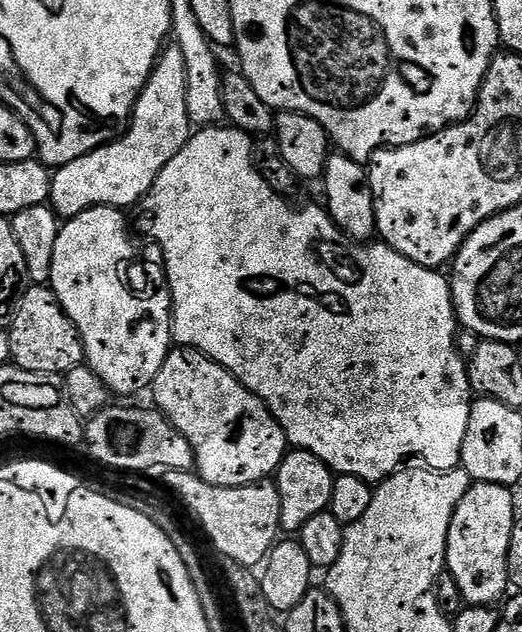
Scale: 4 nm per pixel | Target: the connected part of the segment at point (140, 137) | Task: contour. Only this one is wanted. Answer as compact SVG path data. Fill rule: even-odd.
M176 47L163 48L154 73L134 104L130 128L117 141L102 145L96 151L53 170L48 202L50 208L59 218L69 219L101 205L126 211L129 205L137 201L139 204L172 155L180 152L192 135L187 95L184 55Z

